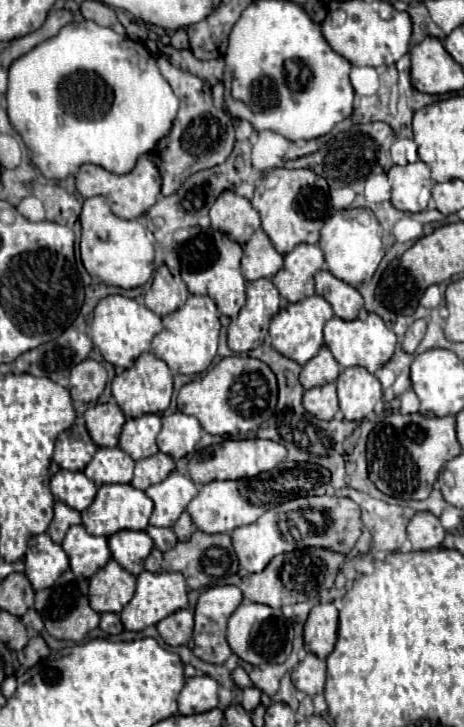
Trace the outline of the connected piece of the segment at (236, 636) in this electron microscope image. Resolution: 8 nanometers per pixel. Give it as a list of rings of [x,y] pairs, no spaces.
[[[243,602],[233,616],[229,618],[227,626],[227,640],[231,650],[245,662],[259,666],[259,664],[283,664],[285,658],[291,654],[289,646],[289,620],[283,616],[281,610],[269,608],[265,604]]]

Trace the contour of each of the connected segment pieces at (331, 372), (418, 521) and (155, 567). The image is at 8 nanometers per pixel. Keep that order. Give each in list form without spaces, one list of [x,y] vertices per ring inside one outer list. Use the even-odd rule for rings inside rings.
[[[323,346],[319,350],[319,354],[303,366],[299,380],[301,380],[303,388],[313,388],[313,386],[323,386],[323,384],[335,382],[339,372],[341,372],[341,366],[337,364],[337,360],[329,352],[329,348]]]
[[[417,512],[407,526],[407,534],[413,544],[413,550],[437,548],[445,538],[445,530],[439,518],[431,512]]]
[[[153,548],[145,560],[145,570],[147,572],[161,572],[161,562],[163,562],[163,554],[157,548]]]

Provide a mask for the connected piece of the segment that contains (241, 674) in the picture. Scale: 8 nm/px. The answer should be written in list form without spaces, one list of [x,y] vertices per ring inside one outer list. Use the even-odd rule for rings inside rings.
[[[237,666],[231,671],[231,678],[233,678],[235,683],[242,689],[250,688],[250,684],[253,684],[249,678],[249,675],[240,666]]]

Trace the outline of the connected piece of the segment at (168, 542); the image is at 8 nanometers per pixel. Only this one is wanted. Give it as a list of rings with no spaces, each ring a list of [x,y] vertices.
[[[147,526],[147,530],[145,530],[145,532],[153,538],[155,546],[157,546],[161,552],[165,552],[165,550],[169,550],[169,548],[173,548],[173,546],[177,544],[177,536],[175,536],[175,532],[173,532],[171,528]]]

